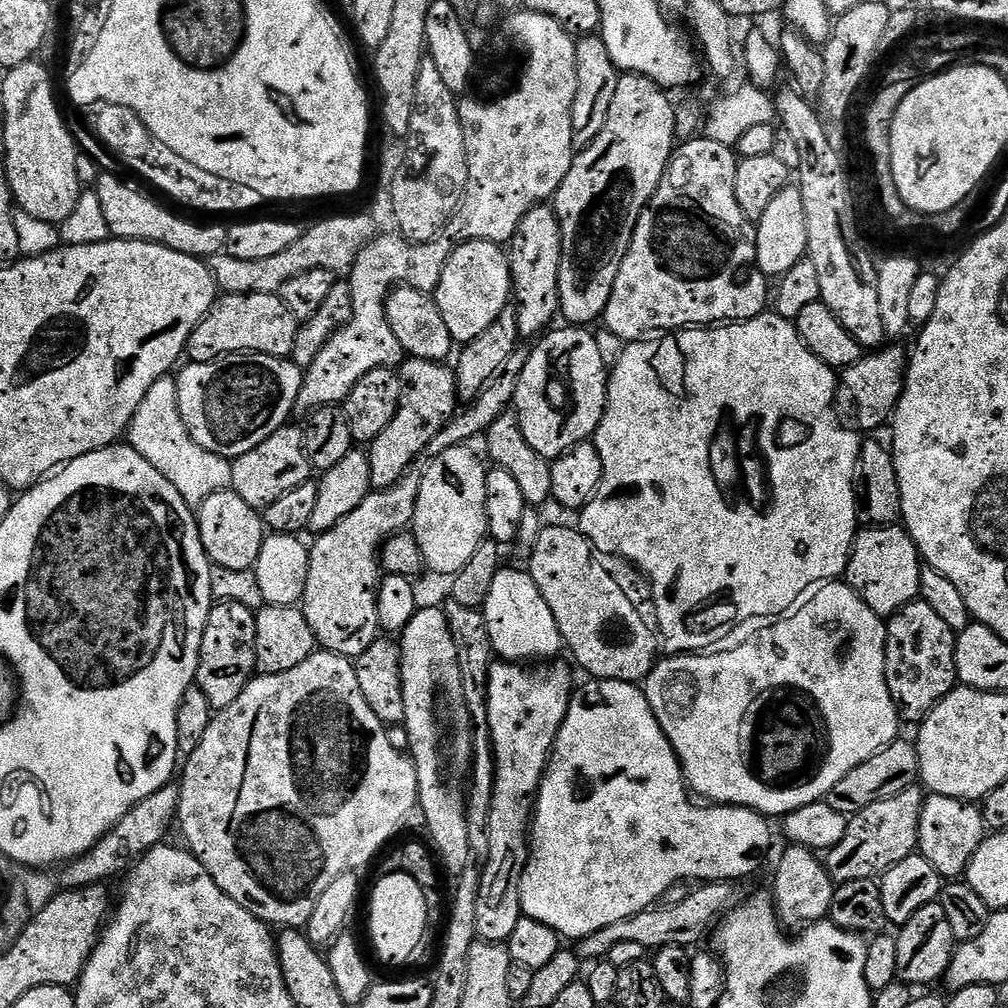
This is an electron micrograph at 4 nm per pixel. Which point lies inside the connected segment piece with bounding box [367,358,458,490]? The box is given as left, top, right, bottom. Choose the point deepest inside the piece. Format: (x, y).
(428, 403)

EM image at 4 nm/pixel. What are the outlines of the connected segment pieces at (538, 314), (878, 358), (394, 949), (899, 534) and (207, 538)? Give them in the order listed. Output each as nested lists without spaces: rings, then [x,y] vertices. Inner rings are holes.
[[[547,203],[532,208],[510,241],[508,265],[512,271],[512,300],[521,337],[545,335],[557,323],[560,311],[560,263],[562,262],[562,230],[555,207]]]
[[[892,342],[879,350],[872,350],[861,355],[858,363],[853,368],[843,369],[839,377],[838,384],[842,389],[843,399],[845,396],[852,403],[852,416],[857,424],[855,427],[861,433],[872,434],[875,433],[872,432],[875,428],[880,428],[883,424],[885,427],[891,421],[896,404],[904,393],[904,377],[908,371],[910,356],[896,344],[899,343]]]
[[[401,870],[384,876],[372,888],[372,901],[368,904],[368,932],[372,935],[372,948],[384,964],[404,964],[420,948],[428,927],[428,903],[424,887]]]
[[[864,526],[856,533],[856,541],[852,543],[852,554],[848,557],[846,583],[878,614],[881,618],[891,618],[900,609],[912,603],[920,595],[920,569],[922,557],[912,536],[903,526]]]
[[[231,490],[215,492],[195,509],[196,525],[202,538],[202,546],[213,565],[228,570],[246,571],[255,569],[258,554],[266,539],[266,529],[261,513],[246,506],[242,498]]]

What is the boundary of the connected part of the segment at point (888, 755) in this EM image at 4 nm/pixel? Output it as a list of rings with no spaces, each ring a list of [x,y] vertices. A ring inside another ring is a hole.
[[[897,738],[886,745],[878,754],[866,758],[862,766],[854,766],[842,782],[834,786],[826,797],[826,803],[843,816],[853,817],[856,813],[866,810],[866,806],[874,806],[882,798],[894,798],[894,794],[902,794],[902,790],[913,787],[920,779],[918,766],[918,750],[911,739]]]

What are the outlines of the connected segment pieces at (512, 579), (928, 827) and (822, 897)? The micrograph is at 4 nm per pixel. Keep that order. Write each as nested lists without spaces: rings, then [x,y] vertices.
[[[501,567],[498,574],[494,574],[494,583],[490,585],[490,594],[486,594],[483,606],[486,618],[486,630],[490,630],[490,642],[493,653],[504,662],[548,662],[562,652],[560,631],[554,622],[554,614],[550,614],[550,606],[546,598],[542,598],[542,590],[534,582],[531,571],[520,568]]]
[[[931,794],[925,795],[924,805],[922,806],[922,814],[920,815],[920,821],[918,822],[918,842],[916,847],[919,855],[926,858],[926,862],[930,862],[930,866],[934,866],[934,870],[938,870],[938,874],[945,881],[952,882],[957,878],[963,877],[967,873],[968,867],[970,866],[970,858],[974,858],[974,854],[978,854],[978,846],[982,846],[986,835],[986,825],[984,823],[983,811],[971,800],[959,800],[958,798],[946,798],[945,796],[933,796]]]
[[[785,847],[776,868],[776,881],[770,889],[774,897],[776,914],[785,929],[803,930],[819,924],[831,913],[836,884],[828,876],[825,861],[810,848]]]

